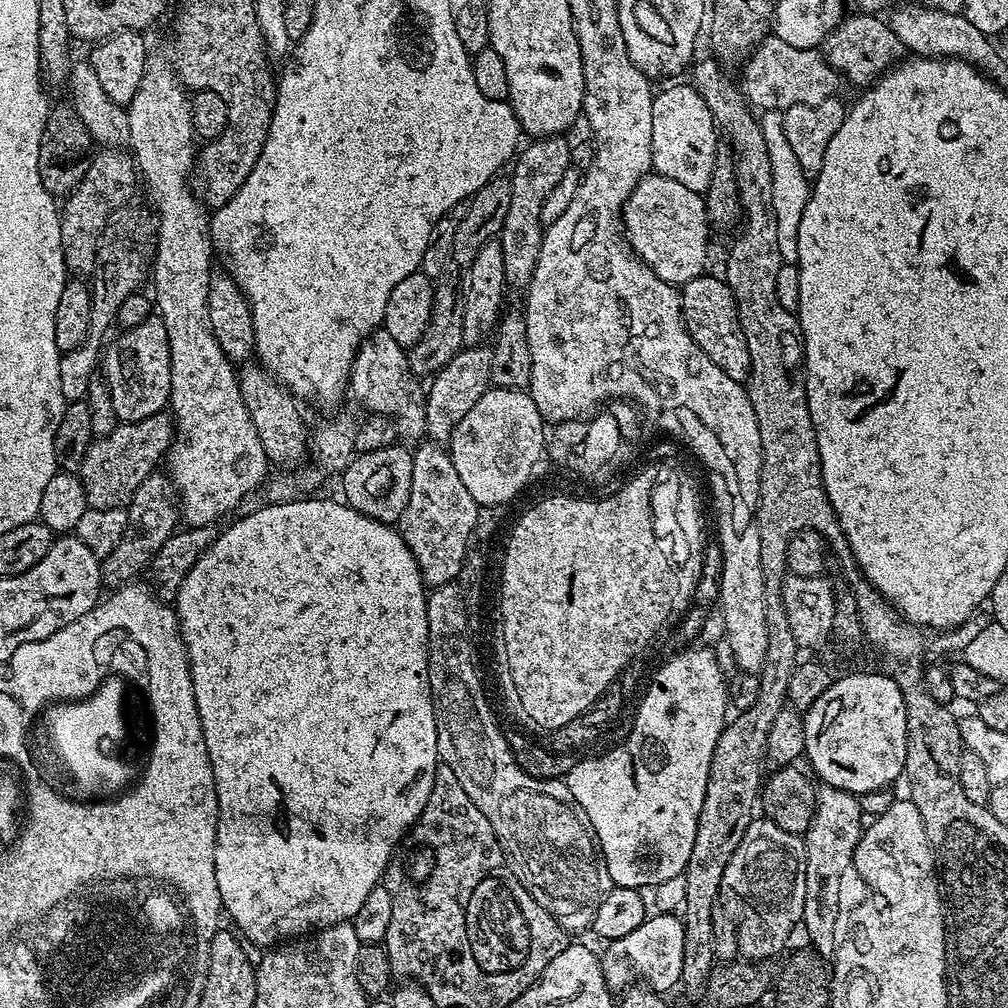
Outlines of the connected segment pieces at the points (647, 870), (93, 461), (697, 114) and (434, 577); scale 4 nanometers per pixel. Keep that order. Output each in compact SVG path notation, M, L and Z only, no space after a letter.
M688 646L684 650L689 655L679 657L679 662L661 672L657 685L648 692L649 701L642 710L636 737L628 749L617 752L609 760L578 762L566 775L570 794L578 798L582 810L590 817L590 826L594 826L600 853L604 855L606 870L610 870L613 882L659 882L683 876L686 862L690 862L690 850L694 850L694 834L706 798L714 746L718 746L718 738L730 716L729 681L724 680L724 672L710 649Z
M167 411L150 414L150 418L117 423L114 430L104 436L97 436L82 458L78 473L86 490L89 508L114 510L133 503L138 486L157 471L156 464L165 459L174 435L174 420Z
M691 83L676 84L652 97L654 130L652 131L652 166L659 175L674 178L690 190L705 193L716 165L718 133L712 111L702 102Z
M431 442L417 443L412 461L414 470L410 478L410 502L406 502L406 510L402 510L398 531L406 546L410 546L410 554L414 554L414 562L418 562L425 585L433 589L451 584L459 577L468 539L481 506L466 490L447 447Z

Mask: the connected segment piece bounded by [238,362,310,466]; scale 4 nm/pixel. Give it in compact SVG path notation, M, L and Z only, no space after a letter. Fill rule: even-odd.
M248 362L239 369L238 381L242 402L250 410L254 430L262 438L262 450L266 450L273 465L296 466L310 448L310 432L304 429L304 420L300 417L297 401L286 391L283 384L259 362Z

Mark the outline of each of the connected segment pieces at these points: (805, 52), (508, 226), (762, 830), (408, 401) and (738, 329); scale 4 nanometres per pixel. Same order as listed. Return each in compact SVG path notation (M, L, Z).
M774 34L765 36L743 61L744 99L756 110L783 110L795 104L817 104L839 93L842 77L814 48L795 48Z
M563 135L533 139L528 142L532 144L525 143L519 149L511 165L510 207L506 210L506 222L502 222L498 239L504 255L504 279L511 287L513 284L520 290L527 289L532 280L534 266L542 250L546 227L542 222L542 202L550 195L550 190L554 190L558 178L562 178L572 162L572 144L564 139Z
M754 818L742 834L742 842L738 842L738 850L730 854L730 862L726 862L726 874L722 878L721 893L732 895L738 913L738 946L740 956L745 960L771 961L788 944L788 935L797 931L804 919L806 906L806 846L803 835L782 830L774 826L774 822L763 818Z
M381 326L360 344L352 363L350 392L353 392L368 407L369 413L389 416L396 427L397 437L401 441L416 442L426 433L424 417L424 398L421 381L408 369L408 353Z
M705 274L686 282L679 289L680 313L684 315L684 325L694 338L694 342L730 378L744 382L752 373L750 350L746 346L744 331L738 318L736 299L719 275Z

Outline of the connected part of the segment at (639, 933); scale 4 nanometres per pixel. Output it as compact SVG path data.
M652 914L644 919L638 930L630 930L626 938L618 938L607 945L608 948L600 956L602 974L606 978L606 986L611 988L613 993L623 993L637 981L647 982L651 989L659 994L667 994L672 987L680 984L682 974L682 946L684 945L684 922L676 914Z

